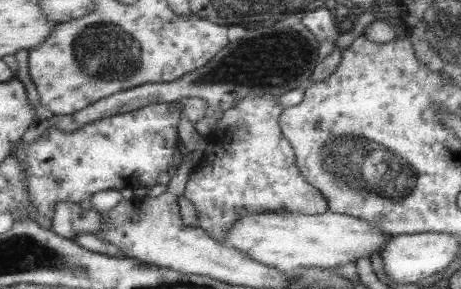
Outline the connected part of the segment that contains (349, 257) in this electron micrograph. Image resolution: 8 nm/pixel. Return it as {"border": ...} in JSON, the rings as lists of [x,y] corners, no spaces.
{"border":[[[330,211],[318,215],[252,212],[242,216],[233,227],[232,232],[228,232],[228,244],[282,272],[294,267],[336,268],[350,261],[356,263],[362,256],[370,258],[374,252],[382,253],[384,244],[392,236],[364,219]]]}

